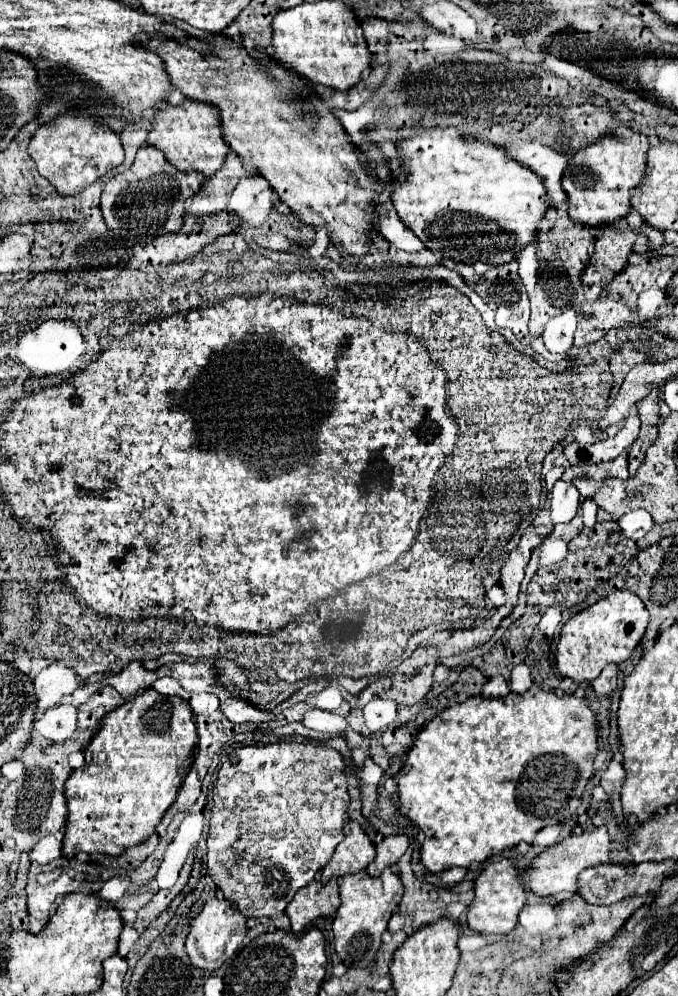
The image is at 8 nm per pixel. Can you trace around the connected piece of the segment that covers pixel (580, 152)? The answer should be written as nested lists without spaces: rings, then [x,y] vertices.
[[[632,131],[630,139],[604,135],[586,147],[568,149],[570,159],[562,175],[562,189],[568,195],[570,219],[584,225],[604,225],[626,217],[630,209],[630,187],[636,187],[644,175],[648,147],[648,137]]]

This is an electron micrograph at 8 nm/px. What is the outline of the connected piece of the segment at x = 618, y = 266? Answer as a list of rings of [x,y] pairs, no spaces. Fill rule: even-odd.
[[[602,227],[602,233],[596,237],[594,243],[594,253],[584,269],[582,283],[610,283],[614,275],[626,267],[626,259],[632,253],[634,241],[634,231],[616,231],[612,227]]]

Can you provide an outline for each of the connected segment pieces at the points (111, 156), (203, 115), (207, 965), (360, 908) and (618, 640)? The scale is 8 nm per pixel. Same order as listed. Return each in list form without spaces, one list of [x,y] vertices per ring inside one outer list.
[[[60,113],[44,121],[32,135],[28,153],[36,163],[38,173],[48,179],[60,195],[76,195],[80,189],[100,179],[108,169],[124,161],[124,149],[116,131],[98,123],[94,117],[80,117],[72,113]]]
[[[186,99],[182,105],[168,105],[154,115],[152,129],[148,131],[148,145],[160,149],[164,157],[180,171],[198,171],[204,177],[212,177],[224,163],[230,147],[224,143],[220,109],[210,103]]]
[[[210,899],[204,909],[200,911],[200,915],[192,921],[190,925],[190,933],[186,937],[186,953],[192,961],[192,965],[200,967],[200,969],[208,969],[208,971],[216,971],[222,967],[222,963],[226,959],[232,957],[232,953],[238,949],[238,945],[244,941],[248,931],[246,925],[246,917],[238,913],[238,909],[234,905],[230,905],[230,901],[226,899]]]
[[[390,867],[382,871],[380,877],[370,877],[366,871],[358,873],[348,873],[340,879],[340,899],[342,905],[338,909],[338,915],[334,919],[334,947],[338,957],[350,965],[350,967],[366,967],[378,947],[380,947],[380,937],[388,929],[388,921],[398,907],[402,899],[402,881],[400,875],[396,875]]]
[[[616,589],[598,603],[582,609],[562,627],[558,649],[556,649],[556,669],[562,677],[570,677],[576,683],[592,681],[608,663],[626,661],[634,647],[640,643],[648,625],[648,611],[636,593],[626,589]]]

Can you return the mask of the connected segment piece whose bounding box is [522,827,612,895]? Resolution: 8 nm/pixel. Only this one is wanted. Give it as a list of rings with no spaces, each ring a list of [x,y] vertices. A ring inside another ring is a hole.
[[[596,827],[592,831],[584,831],[582,835],[570,835],[564,841],[542,851],[530,865],[530,869],[522,875],[524,887],[534,891],[536,895],[556,895],[562,891],[576,893],[578,891],[578,875],[594,865],[612,863],[612,841],[606,827]]]

